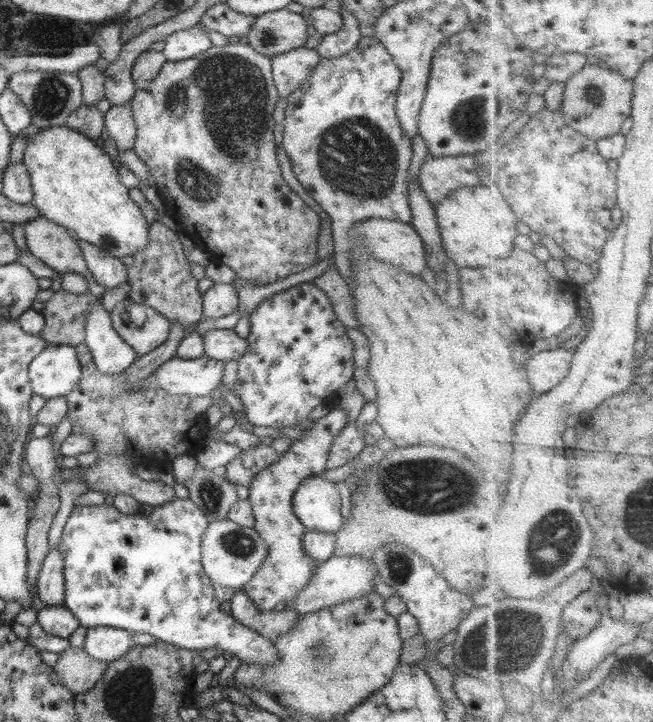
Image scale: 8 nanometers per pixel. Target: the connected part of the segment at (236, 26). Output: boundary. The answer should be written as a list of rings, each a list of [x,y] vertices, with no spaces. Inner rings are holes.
[[[224,2],[212,6],[200,20],[207,31],[216,31],[225,37],[246,37],[254,25],[255,16],[232,11]]]

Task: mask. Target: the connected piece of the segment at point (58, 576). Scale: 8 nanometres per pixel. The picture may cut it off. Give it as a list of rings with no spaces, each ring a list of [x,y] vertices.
[[[58,547],[48,551],[35,583],[38,607],[63,604],[65,596],[64,557]]]

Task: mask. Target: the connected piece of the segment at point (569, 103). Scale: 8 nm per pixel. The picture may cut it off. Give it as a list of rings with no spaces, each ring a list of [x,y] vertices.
[[[593,61],[566,83],[563,112],[568,125],[597,141],[620,134],[626,120],[632,117],[635,90],[634,79],[628,79],[599,61]]]

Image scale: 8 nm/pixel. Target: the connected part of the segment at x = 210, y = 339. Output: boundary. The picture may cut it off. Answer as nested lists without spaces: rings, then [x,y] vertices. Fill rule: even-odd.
[[[214,329],[206,331],[202,337],[204,337],[204,354],[214,360],[238,360],[244,352],[248,352],[248,341],[239,337],[234,329]]]

